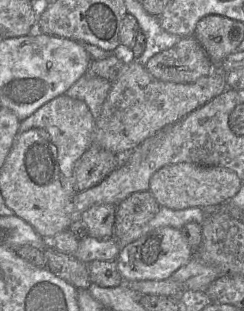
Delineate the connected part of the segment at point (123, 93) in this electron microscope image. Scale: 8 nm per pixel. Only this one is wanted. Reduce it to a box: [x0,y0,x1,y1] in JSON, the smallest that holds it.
[93,56,227,156]

